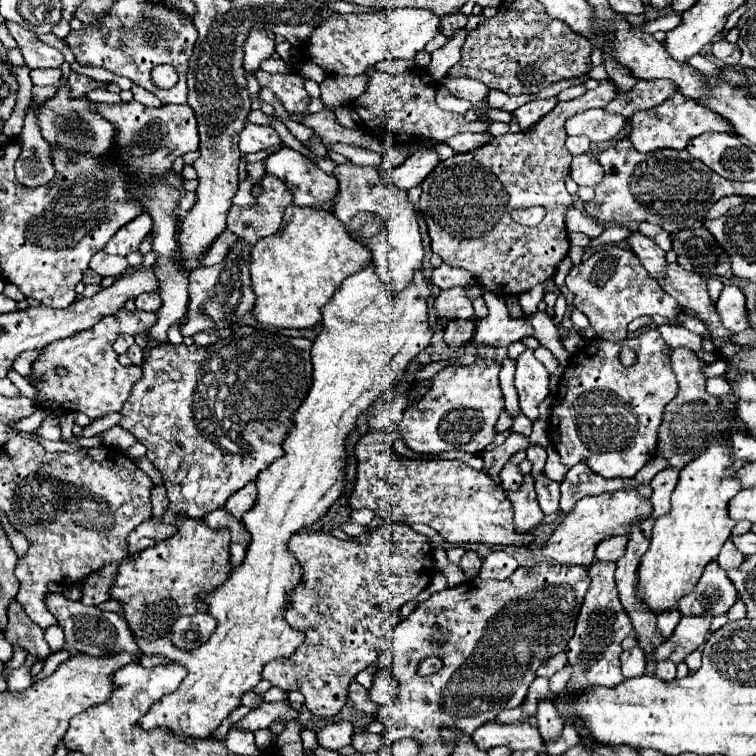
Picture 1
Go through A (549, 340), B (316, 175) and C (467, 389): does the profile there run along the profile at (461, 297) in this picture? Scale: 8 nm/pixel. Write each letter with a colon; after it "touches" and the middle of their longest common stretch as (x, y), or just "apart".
A: apart
B: apart
C: apart

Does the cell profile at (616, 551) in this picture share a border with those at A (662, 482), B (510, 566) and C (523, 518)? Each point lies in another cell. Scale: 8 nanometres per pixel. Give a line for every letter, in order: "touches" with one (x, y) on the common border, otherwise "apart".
A: apart
B: apart
C: apart

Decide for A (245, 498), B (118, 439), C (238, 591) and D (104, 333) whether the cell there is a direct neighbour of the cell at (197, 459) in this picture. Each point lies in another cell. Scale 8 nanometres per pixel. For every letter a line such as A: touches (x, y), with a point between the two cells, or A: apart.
A: touches (237, 490)
B: touches (128, 431)
C: touches (291, 416)
D: touches (131, 388)

